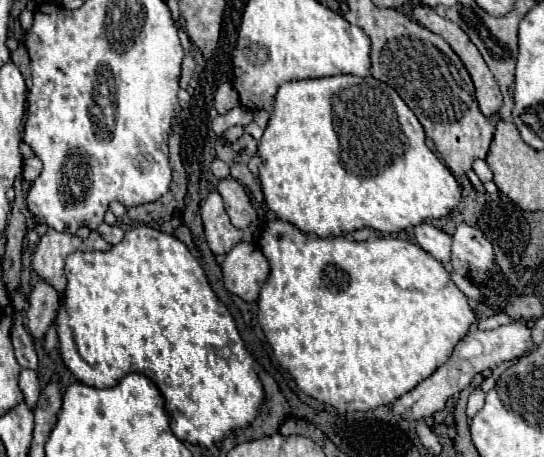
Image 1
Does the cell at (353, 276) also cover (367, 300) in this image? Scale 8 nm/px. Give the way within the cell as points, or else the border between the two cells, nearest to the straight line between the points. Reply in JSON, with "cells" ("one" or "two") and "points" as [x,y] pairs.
{"cells":"one","points":[[364,281]]}

